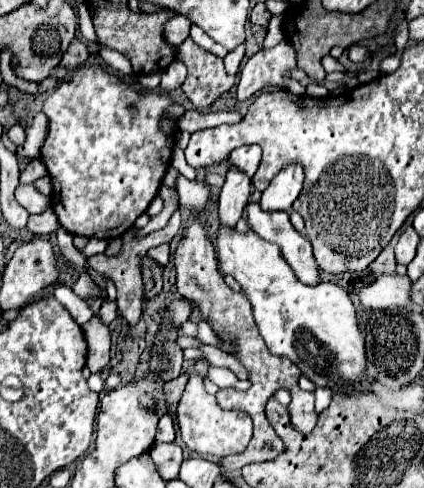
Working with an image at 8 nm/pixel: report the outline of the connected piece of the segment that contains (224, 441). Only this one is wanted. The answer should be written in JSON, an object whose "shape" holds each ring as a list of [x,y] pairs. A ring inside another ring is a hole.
{"shape":[[[191,375],[185,393],[177,405],[177,421],[181,427],[181,437],[187,447],[199,455],[215,455],[219,459],[235,453],[243,453],[253,435],[253,423],[243,411],[225,411],[217,405],[215,397],[203,389],[201,375]]]}

